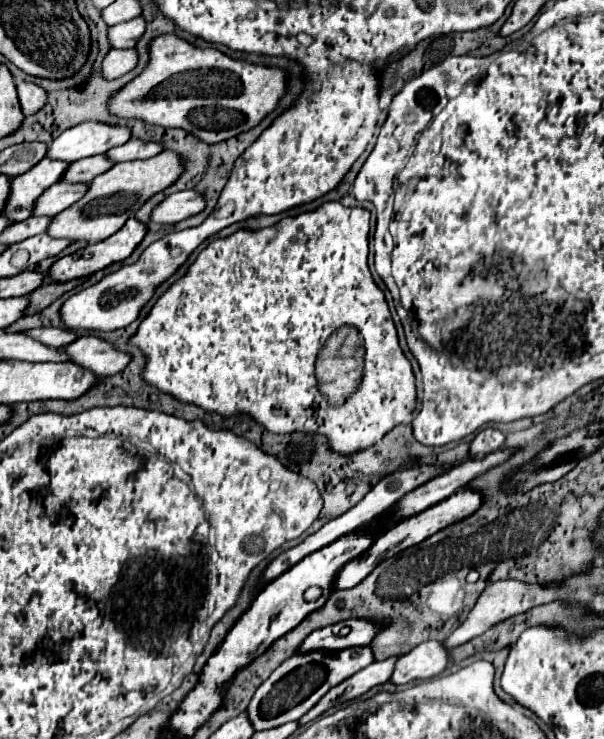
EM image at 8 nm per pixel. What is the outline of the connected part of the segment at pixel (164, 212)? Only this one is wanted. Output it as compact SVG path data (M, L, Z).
M182 190L168 196L162 204L158 204L152 212L152 222L160 224L176 224L190 216L200 214L206 208L204 196L196 194L194 190Z

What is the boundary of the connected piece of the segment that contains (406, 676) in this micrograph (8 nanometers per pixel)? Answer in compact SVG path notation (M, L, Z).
M420 642L408 654L398 658L390 682L394 686L400 686L414 680L426 680L430 676L440 674L448 664L448 650L440 642Z

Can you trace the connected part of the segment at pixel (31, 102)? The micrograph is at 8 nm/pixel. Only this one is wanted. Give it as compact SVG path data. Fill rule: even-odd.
M18 82L18 98L24 114L36 114L36 110L44 108L44 102L48 100L48 94L30 82Z

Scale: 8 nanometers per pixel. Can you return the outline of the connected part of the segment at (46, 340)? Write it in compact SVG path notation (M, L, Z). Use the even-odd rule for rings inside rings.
M48 326L48 328L34 328L30 332L26 332L28 336L40 340L42 344L48 344L52 348L62 348L66 344L72 344L78 334L74 330L68 330L68 328L54 328L54 326Z

